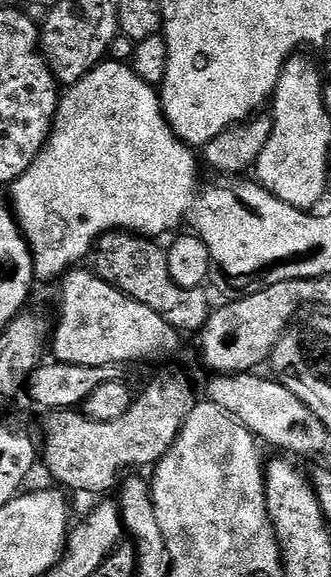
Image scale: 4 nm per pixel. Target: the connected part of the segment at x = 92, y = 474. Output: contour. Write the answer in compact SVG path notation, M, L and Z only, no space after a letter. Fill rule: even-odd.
M170 378L167 382L154 382L143 394L139 393L130 411L120 416L120 420L97 422L77 409L47 413L46 446L44 442L46 470L59 482L55 483L67 491L79 490L82 494L113 491L123 475L130 472L125 470L133 466L153 467L169 452L194 405L196 397L189 380Z

